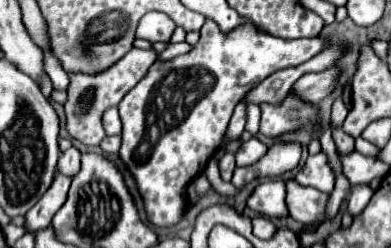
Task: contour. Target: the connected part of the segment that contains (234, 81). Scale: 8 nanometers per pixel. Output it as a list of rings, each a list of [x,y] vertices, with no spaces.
[[[206,19],[206,23],[200,29],[200,41],[194,45],[194,49],[188,55],[182,55],[172,61],[158,59],[154,67],[150,67],[148,75],[140,79],[138,85],[130,93],[124,95],[122,103],[118,103],[118,109],[120,109],[120,119],[122,119],[120,157],[130,169],[130,173],[134,175],[140,195],[144,197],[146,213],[154,225],[170,227],[178,223],[178,219],[182,217],[186,209],[182,187],[192,183],[192,179],[200,171],[204,171],[208,159],[224,143],[228,123],[238,101],[274,71],[300,65],[312,59],[324,47],[326,47],[326,41],[322,37],[286,41],[286,39],[272,37],[258,31],[252,23],[244,23],[236,27],[236,31],[222,33],[220,27],[216,27],[212,19]]]

